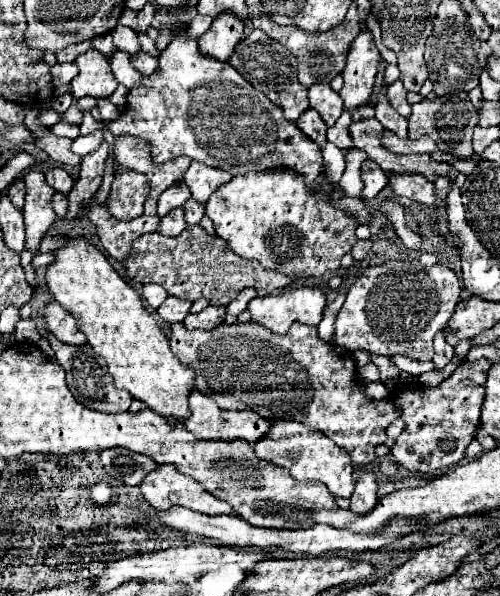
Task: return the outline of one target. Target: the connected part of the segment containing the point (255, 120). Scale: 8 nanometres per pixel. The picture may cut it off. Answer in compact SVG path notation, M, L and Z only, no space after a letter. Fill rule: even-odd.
M181 21L171 43L161 51L159 71L143 77L141 85L129 91L123 115L107 123L111 133L145 139L155 163L187 155L231 175L285 167L305 175L307 185L315 189L319 175L325 171L319 145L287 121L283 109L273 105L227 61L215 61L199 53L199 39L187 37L187 27Z

